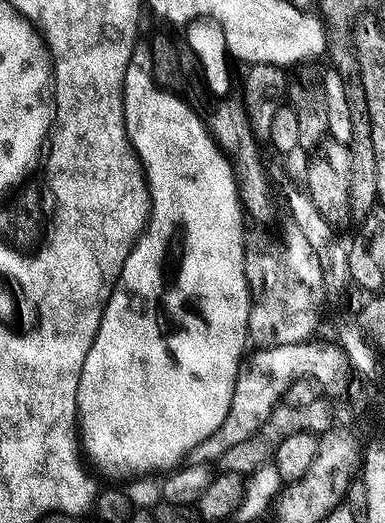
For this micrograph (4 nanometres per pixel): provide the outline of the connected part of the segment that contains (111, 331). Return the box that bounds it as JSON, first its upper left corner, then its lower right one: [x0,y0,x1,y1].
[77,60,251,482]

